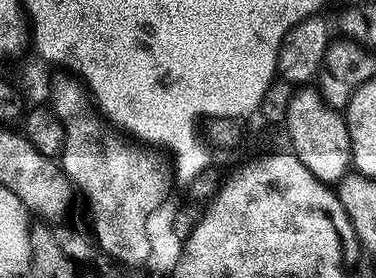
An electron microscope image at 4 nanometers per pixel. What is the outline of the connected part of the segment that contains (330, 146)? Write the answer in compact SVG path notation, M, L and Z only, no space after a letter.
M304 85L293 90L283 126L288 127L288 139L292 142L291 154L296 155L298 161L302 161L302 165L306 165L310 173L314 173L314 177L318 177L323 183L335 185L340 182L344 174L349 172L352 167L352 146L348 126L343 114L337 108L330 106L315 86Z

